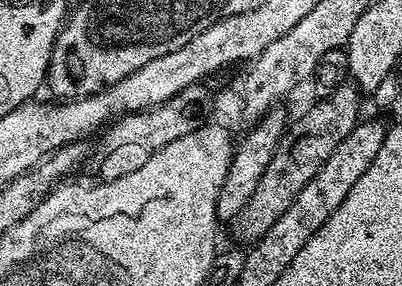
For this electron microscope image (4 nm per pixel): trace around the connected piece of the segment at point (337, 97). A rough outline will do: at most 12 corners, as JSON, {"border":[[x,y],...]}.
{"border":[[338,85],[286,126],[253,199],[235,217],[254,243],[285,215],[360,120]]}

